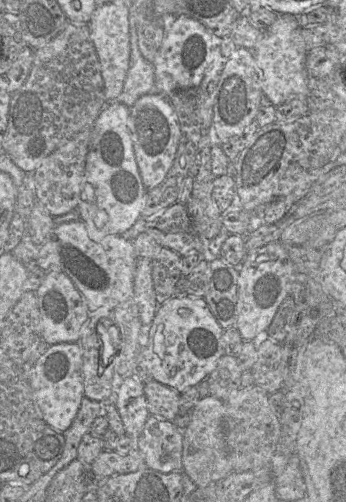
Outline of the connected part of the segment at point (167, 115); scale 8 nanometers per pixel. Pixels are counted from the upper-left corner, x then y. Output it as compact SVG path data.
M152 92L138 98L130 107L129 129L133 151L144 186L149 190L157 186L170 170L180 139L180 124L170 101Z

